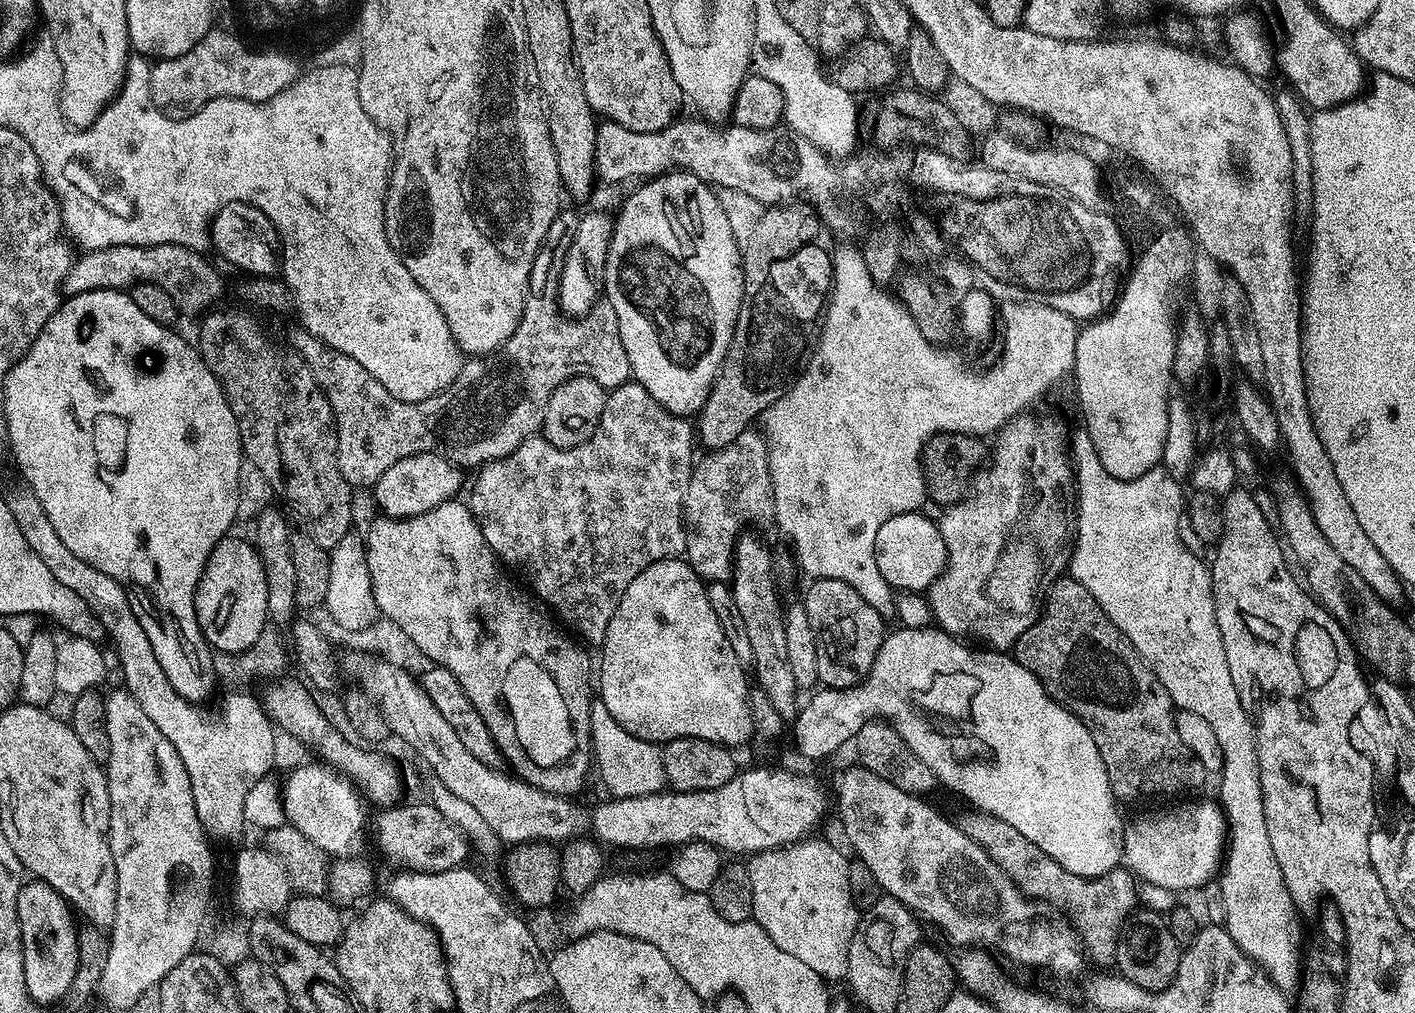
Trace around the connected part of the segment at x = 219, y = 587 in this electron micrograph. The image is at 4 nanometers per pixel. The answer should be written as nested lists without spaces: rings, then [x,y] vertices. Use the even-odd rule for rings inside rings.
[[[229,534],[218,542],[218,546],[214,546],[196,587],[194,606],[198,626],[215,651],[240,653],[253,646],[269,623],[269,618],[266,574],[255,547],[249,541],[247,544],[236,534]]]

